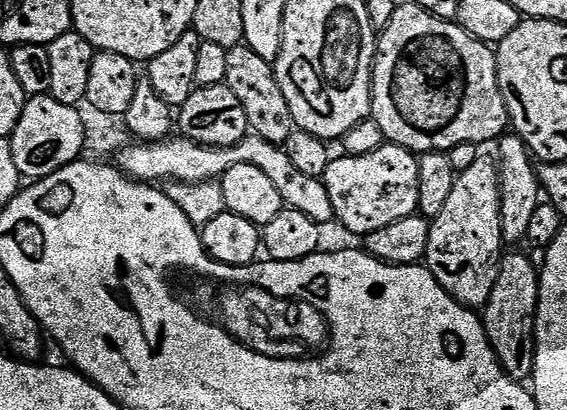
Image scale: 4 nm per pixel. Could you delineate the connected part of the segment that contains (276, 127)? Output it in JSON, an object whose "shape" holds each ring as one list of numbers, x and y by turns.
{"shape":[[236,46,226,56,226,84,230,92,238,96,242,108,246,108,248,129,255,137,275,146,283,146,286,140,290,140,296,129,296,121,294,116,290,116,290,104,286,104,286,96,282,96,273,63,262,60,262,56,258,56,258,52,249,46]]}

